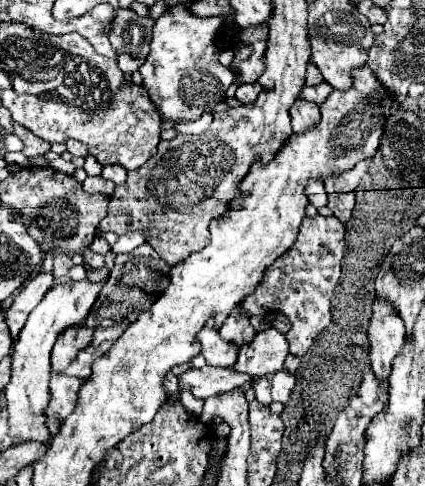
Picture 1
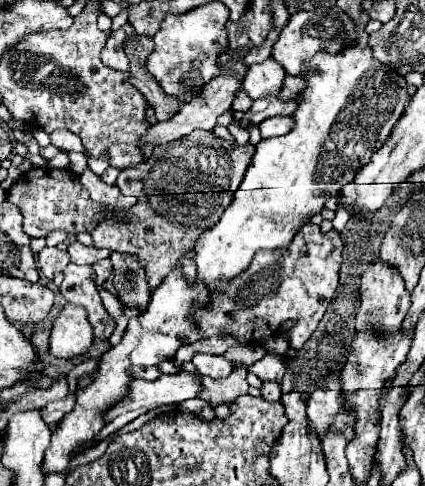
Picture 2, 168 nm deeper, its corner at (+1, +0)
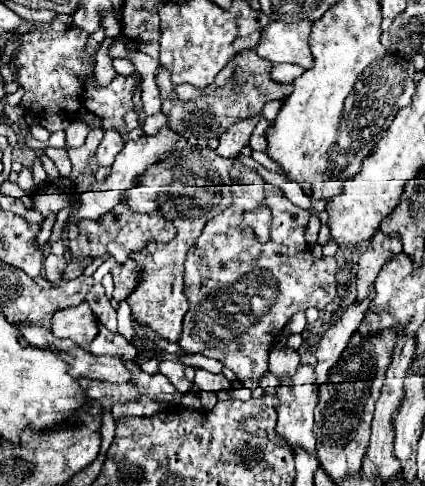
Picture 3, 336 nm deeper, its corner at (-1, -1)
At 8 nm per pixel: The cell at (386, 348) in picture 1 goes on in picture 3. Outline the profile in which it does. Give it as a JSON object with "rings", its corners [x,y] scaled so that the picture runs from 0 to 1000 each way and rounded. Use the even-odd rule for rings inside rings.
{"rings":[[[885,477],[875,486],[875,498],[866,514],[847,527],[838,588],[842,588],[842,621],[866,613],[871,588],[880,584],[894,551],[918,535],[918,527],[932,527],[932,519],[946,519],[946,502],[936,490],[913,490],[899,477]]]}

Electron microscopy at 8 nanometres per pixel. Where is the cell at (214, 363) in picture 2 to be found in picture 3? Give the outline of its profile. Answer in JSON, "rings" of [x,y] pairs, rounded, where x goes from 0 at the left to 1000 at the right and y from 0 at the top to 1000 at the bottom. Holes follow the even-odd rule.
{"rings":[[[461,757],[461,778],[456,790],[485,807],[513,807],[513,802],[541,802],[546,790],[527,770],[499,770],[480,757]]]}

